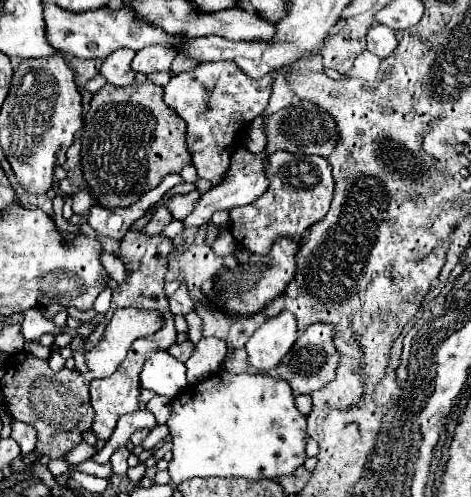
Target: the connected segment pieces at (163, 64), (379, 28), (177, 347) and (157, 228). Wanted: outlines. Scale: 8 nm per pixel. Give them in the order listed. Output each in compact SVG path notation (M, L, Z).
M151 45L133 57L131 67L135 73L143 73L143 75L155 73L155 71L169 71L175 55L177 55L177 51L171 45L169 47L167 45L165 47L163 45Z
M373 23L371 31L367 31L367 49L377 57L389 57L397 47L397 37L391 27L381 23Z
M185 341L185 343L173 343L167 351L177 359L177 361L181 361L181 363L185 363L189 357L191 357L191 353L193 353L193 349L195 349L195 345L191 343L191 341Z
M159 207L153 213L153 217L149 219L149 223L143 227L143 233L147 233L147 235L159 235L163 231L163 227L171 223L171 219L173 219L171 211L167 207Z

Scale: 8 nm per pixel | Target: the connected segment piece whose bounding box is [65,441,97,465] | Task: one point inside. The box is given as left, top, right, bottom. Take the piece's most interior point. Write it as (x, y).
(83, 451)

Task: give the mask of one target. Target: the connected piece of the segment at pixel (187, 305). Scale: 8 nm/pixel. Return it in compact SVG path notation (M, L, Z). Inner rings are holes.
M183 280L179 289L173 295L168 296L169 308L173 315L187 315L195 309L195 303L188 293L187 285Z

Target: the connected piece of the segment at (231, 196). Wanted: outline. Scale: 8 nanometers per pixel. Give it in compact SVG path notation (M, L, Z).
M235 149L231 155L231 167L227 171L227 175L221 179L219 185L213 185L207 193L203 193L195 205L195 209L183 219L185 227L201 227L205 223L209 223L211 215L219 209L233 209L233 207L241 207L241 205L249 205L255 199L259 199L259 195L265 193L267 189L267 177L265 177L265 157L267 153L249 153L245 149Z

